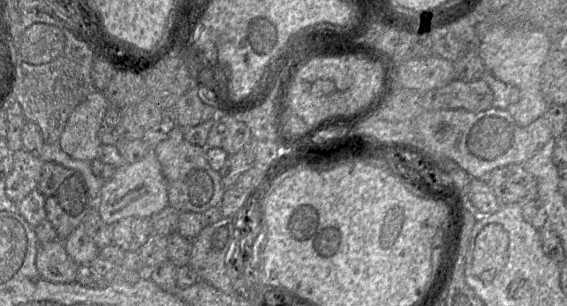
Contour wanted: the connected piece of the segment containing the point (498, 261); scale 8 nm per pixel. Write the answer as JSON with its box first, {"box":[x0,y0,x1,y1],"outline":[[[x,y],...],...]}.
{"box":[472,224,508,283],"outline":[[[500,224],[484,226],[475,238],[472,274],[490,283],[507,262],[508,245],[508,234]]]}

